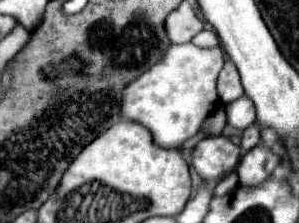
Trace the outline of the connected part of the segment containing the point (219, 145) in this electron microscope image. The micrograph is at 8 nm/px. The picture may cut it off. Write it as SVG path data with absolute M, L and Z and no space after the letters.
M227 136L203 138L191 154L191 166L199 178L209 184L233 172L241 160L241 148L235 146Z

